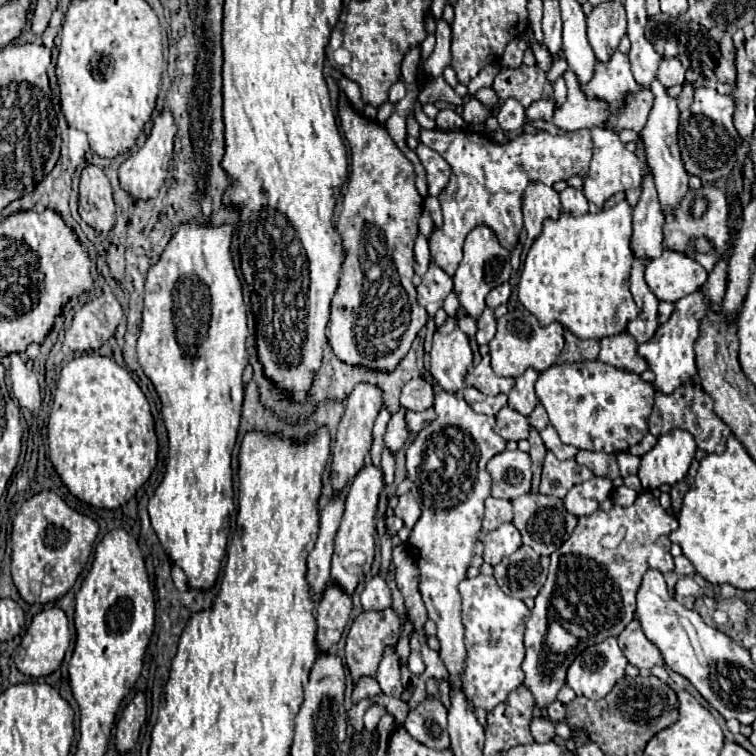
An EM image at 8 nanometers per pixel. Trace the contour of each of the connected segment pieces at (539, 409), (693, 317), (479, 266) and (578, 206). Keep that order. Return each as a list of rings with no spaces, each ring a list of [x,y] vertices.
[[[541,404],[535,406],[535,410],[529,414],[529,424],[535,426],[537,430],[543,430],[547,424],[549,424],[549,418],[547,418],[547,412]]]
[[[697,290],[681,300],[675,302],[675,310],[667,324],[661,324],[661,328],[655,332],[655,336],[639,346],[639,354],[649,362],[649,368],[655,372],[655,390],[661,390],[665,394],[671,394],[675,388],[679,388],[687,378],[693,378],[697,374],[695,366],[695,342],[699,338],[699,324],[713,312],[711,302],[705,298],[703,290]]]
[[[479,226],[469,232],[465,246],[463,246],[463,260],[459,262],[459,268],[453,276],[453,292],[459,298],[459,306],[467,316],[479,318],[485,308],[485,296],[499,284],[507,282],[513,274],[511,270],[511,254],[499,246],[497,238],[487,226]]]
[[[567,186],[567,188],[559,194],[559,198],[561,198],[561,208],[563,208],[563,212],[569,212],[569,214],[573,214],[573,216],[581,216],[581,214],[585,214],[587,208],[589,208],[587,198],[583,196],[583,192],[581,192],[581,190],[575,190],[575,188],[571,188],[571,186]]]

